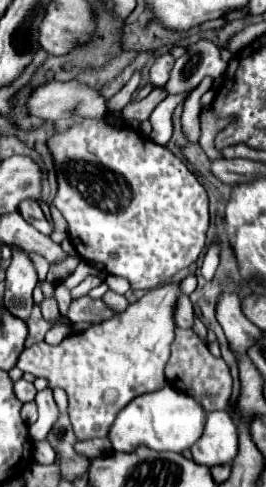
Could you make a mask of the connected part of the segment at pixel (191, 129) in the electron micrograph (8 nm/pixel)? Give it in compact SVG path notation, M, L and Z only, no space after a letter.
M205 77L199 86L189 94L189 98L185 100L185 110L183 110L183 132L187 134L187 138L191 142L199 140L199 112L201 112L201 102L199 98L207 92L213 83L211 77Z

